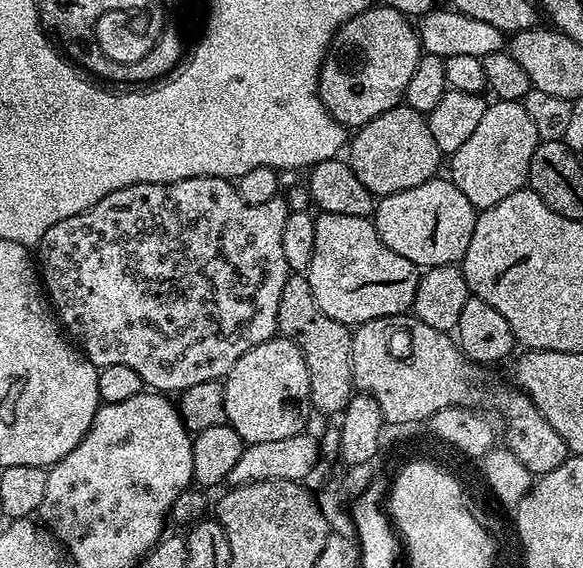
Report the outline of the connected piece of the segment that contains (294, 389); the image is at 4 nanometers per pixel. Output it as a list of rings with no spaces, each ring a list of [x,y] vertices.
[[[275,336],[244,352],[226,375],[222,391],[227,423],[247,444],[285,440],[307,429],[306,417],[312,414],[310,373],[302,350],[292,340]]]

